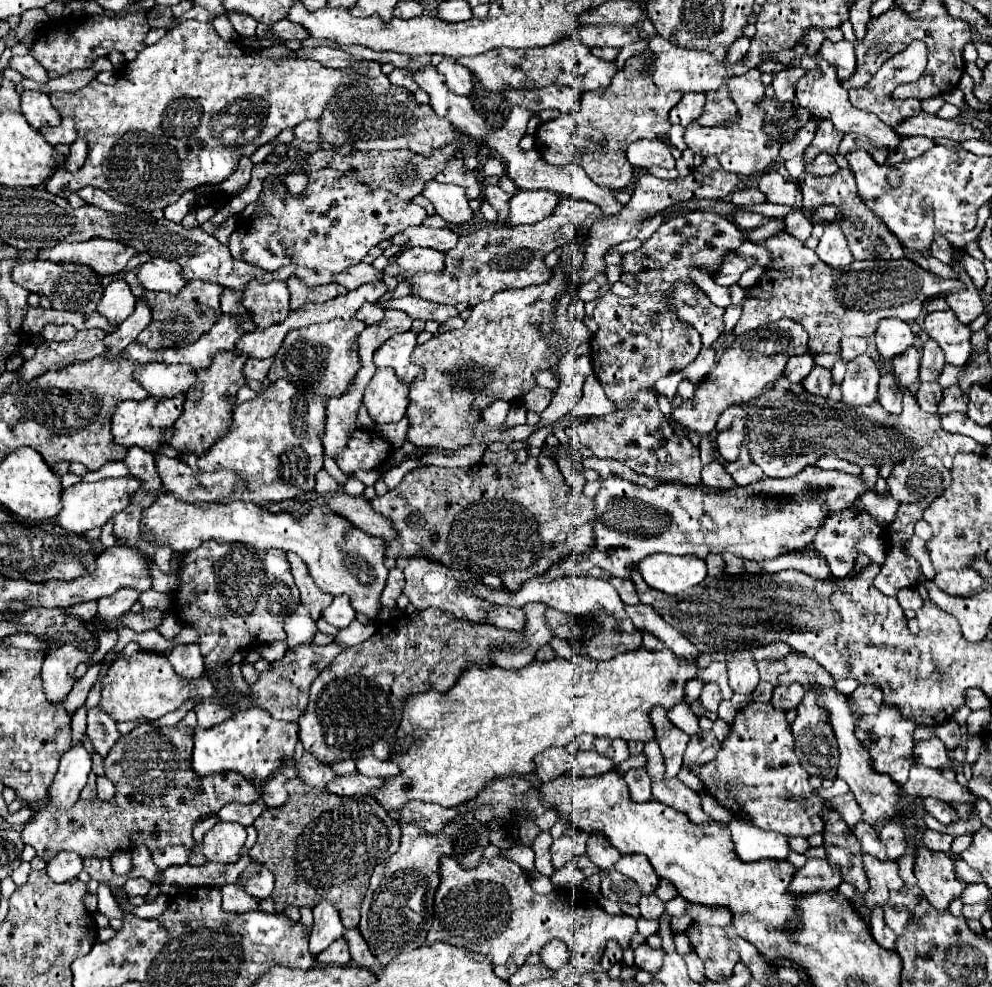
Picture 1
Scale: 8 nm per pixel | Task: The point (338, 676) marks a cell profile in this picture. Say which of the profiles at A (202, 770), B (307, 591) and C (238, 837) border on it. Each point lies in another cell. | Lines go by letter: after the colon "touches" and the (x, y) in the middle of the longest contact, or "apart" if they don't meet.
A: touches (298, 730)
B: apart
C: apart

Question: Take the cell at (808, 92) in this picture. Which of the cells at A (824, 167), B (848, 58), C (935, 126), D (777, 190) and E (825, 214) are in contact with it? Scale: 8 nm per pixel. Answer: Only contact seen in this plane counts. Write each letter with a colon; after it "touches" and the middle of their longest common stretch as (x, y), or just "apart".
A: apart
B: touches (830, 63)
C: touches (896, 133)
D: apart
E: apart

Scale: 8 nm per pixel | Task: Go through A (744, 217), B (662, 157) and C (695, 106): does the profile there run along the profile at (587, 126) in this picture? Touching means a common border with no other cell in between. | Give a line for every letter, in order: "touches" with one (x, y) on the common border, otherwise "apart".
A: apart
B: touches (633, 142)
C: touches (671, 109)

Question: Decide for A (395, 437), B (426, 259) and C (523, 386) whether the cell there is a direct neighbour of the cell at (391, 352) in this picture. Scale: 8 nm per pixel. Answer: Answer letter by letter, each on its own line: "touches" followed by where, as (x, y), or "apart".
A: apart
B: apart
C: touches (417, 364)

